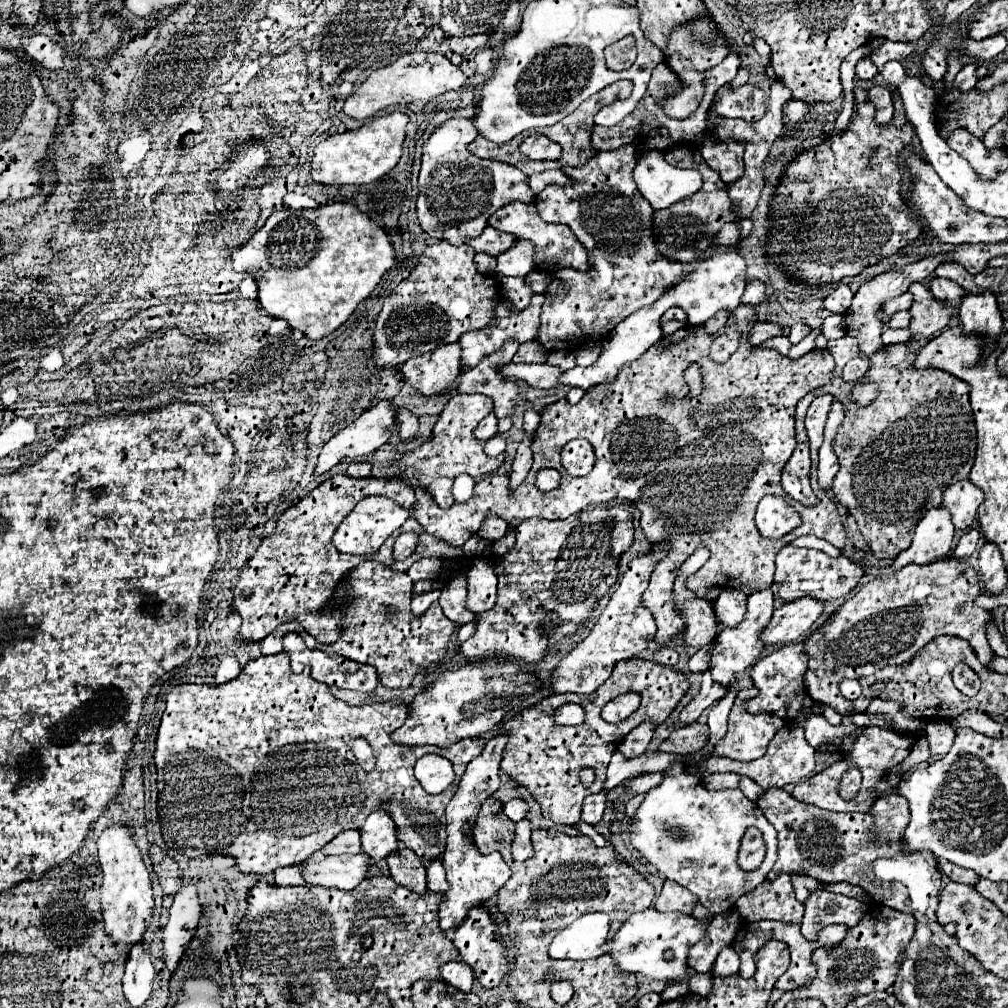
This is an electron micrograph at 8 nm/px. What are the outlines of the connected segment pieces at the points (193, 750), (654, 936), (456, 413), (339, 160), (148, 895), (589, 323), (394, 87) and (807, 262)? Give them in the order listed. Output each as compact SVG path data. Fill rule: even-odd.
M286 652L280 654L272 654L272 656L260 656L256 660L250 660L242 674L226 684L218 684L218 686L202 686L202 684L180 684L174 686L170 690L170 694L166 696L166 710L162 714L162 724L158 730L158 740L156 740L156 754L154 754L154 762L158 768L158 814L160 814L160 826L162 826L162 834L166 844L180 852L186 854L190 858L196 856L204 856L204 854L226 854L226 856L234 856L238 860L238 868L242 872L252 872L252 874L268 874L274 872L280 866L294 866L300 864L304 860L308 860L316 850L322 850L332 838L336 838L342 830L348 828L360 828L362 822L366 820L366 816L370 812L374 812L376 808L384 808L392 812L392 818L398 826L398 838L418 854L418 858L426 864L432 862L434 858L442 858L444 850L446 850L446 818L444 818L444 808L446 802L454 796L458 782L466 770L466 764L478 756L482 752L482 746L485 746L485 741L479 739L467 738L462 742L456 742L454 746L450 746L444 752L454 752L454 768L456 768L456 780L452 786L448 786L448 790L444 790L442 794L426 794L420 786L420 782L414 778L414 764L420 756L430 754L430 752L438 752L440 748L408 748L408 746L398 746L390 740L390 732L400 728L402 722L406 720L406 704L398 702L398 700L390 700L384 704L362 704L362 706L348 706L346 702L334 698L328 690L326 684L316 682L310 676L310 670L306 668L302 674L294 674L290 670L290 660ZM352 736L366 736L370 740L370 746L374 750L376 756L376 768L372 772L364 772L360 768L360 764L356 762L356 758L352 756L348 742ZM182 754L190 754L190 762L170 762L170 758L182 758Z
M650 906L642 912L632 914L632 918L626 920L626 924L608 942L608 954L614 958L616 966L622 972L636 974L636 976L648 976L648 978L656 978L656 980L666 980L666 982L676 982L676 980L686 978L686 974L690 972L688 952L696 942L700 942L706 936L706 932L708 932L708 924L698 922L690 914L658 912L656 908ZM668 948L674 950L674 958L670 962L662 960L662 954Z
M454 394L444 406L432 430L432 438L418 444L410 452L404 452L402 458L396 460L398 472L394 478L412 488L422 488L434 498L434 502L440 508L448 508L448 492L458 474L470 474L472 478L482 478L484 474L490 474L498 468L498 460L486 456L484 452L486 440L478 440L474 436L474 428L486 414L492 412L492 408L494 400L486 394Z
M392 112L370 120L358 130L346 130L344 134L334 134L324 138L314 148L312 158L312 178L318 184L368 184L384 174L388 174L402 156L402 144L406 138L408 116L402 112Z
M120 822L110 824L98 838L98 860L104 874L102 880L102 912L106 920L106 934L112 936L122 950L130 950L136 942L142 940L154 908L152 882L144 866L140 848L132 838L132 830Z
M636 144L624 146L620 150L596 152L596 156L590 158L582 168L564 168L564 172L574 178L572 186L546 186L536 196L536 208L540 218L546 222L562 222L570 226L590 254L590 272L580 272L572 268L560 269L553 273L546 288L546 302L542 304L540 314L540 332L536 338L546 350L572 350L582 336L588 340L604 338L626 316L654 304L664 292L670 290L670 286L676 286L684 278L680 262L666 260L654 250L650 230L654 208L642 198L642 194L638 194L638 188L634 186L632 170L638 160L634 158L634 150L638 150Z
M414 52L414 54L404 54L400 56L394 64L388 64L384 68L374 70L364 84L346 98L344 102L344 112L350 118L364 120L374 116L378 110L384 110L386 106L392 104L410 104L418 98L436 98L446 92L456 92L464 86L466 78L458 66L454 66L446 56L442 54L432 54L432 52Z
M897 91L892 99L894 115L890 123L877 125L874 106L868 100L856 102L852 122L842 134L796 156L784 170L774 198L774 216L784 218L780 220L782 230L772 228L766 248L768 254L780 254L776 264L782 272L806 284L836 282L860 274L874 260L880 262L896 254L922 232L918 218L900 198L898 154L910 144L914 128L906 118ZM870 150L876 152L874 166L866 166ZM810 202L816 208L810 210Z

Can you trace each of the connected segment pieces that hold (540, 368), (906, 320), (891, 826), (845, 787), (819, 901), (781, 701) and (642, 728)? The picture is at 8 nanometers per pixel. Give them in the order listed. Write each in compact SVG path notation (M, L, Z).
M514 364L502 366L502 374L528 382L532 388L554 388L560 384L562 370L550 364Z
M900 310L900 312L896 312L896 314L890 318L888 326L890 326L890 328L906 328L906 326L910 324L910 320L912 320L910 310Z
M898 794L880 798L880 802L876 802L868 814L876 822L878 834L884 836L884 840L900 840L898 836L902 836L902 830L908 826L910 820L908 802Z
M848 770L846 776L840 782L840 792L842 798L854 798L854 794L858 794L858 786L860 786L862 776L858 774L858 770Z
M824 886L814 890L806 900L806 912L802 918L802 934L804 938L814 940L820 926L828 924L848 924L856 926L866 914L866 904L854 898L846 898L842 894L834 894Z
M796 642L796 644L788 644L782 646L778 650L774 650L772 654L768 654L766 658L760 658L750 676L754 680L754 686L760 690L760 694L756 698L750 698L744 702L746 712L750 714L758 714L758 712L770 712L770 714L778 714L784 720L794 720L798 710L802 708L802 700L804 700L804 674L808 670L809 656L804 652L804 642Z
M644 720L638 728L634 728L624 742L618 746L618 750L626 756L626 758L634 758L640 756L642 752L646 752L650 740L654 736L654 722L652 720Z

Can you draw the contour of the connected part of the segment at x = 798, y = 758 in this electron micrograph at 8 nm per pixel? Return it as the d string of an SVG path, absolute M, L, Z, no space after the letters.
M790 722L790 726L784 726L772 738L766 754L762 758L758 758L758 760L738 762L738 760L730 760L730 758L710 756L710 758L704 758L696 768L690 768L690 770L694 770L694 774L698 774L698 776L702 776L704 772L738 772L742 776L752 778L764 790L768 790L768 788L784 788L788 784L798 784L800 780L804 780L814 770L814 754L816 754L816 750L804 738L802 726Z

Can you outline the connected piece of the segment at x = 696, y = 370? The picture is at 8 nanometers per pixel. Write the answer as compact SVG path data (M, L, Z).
M690 364L684 370L684 378L690 386L690 396L698 396L702 392L702 374L700 374L700 366L698 364Z

